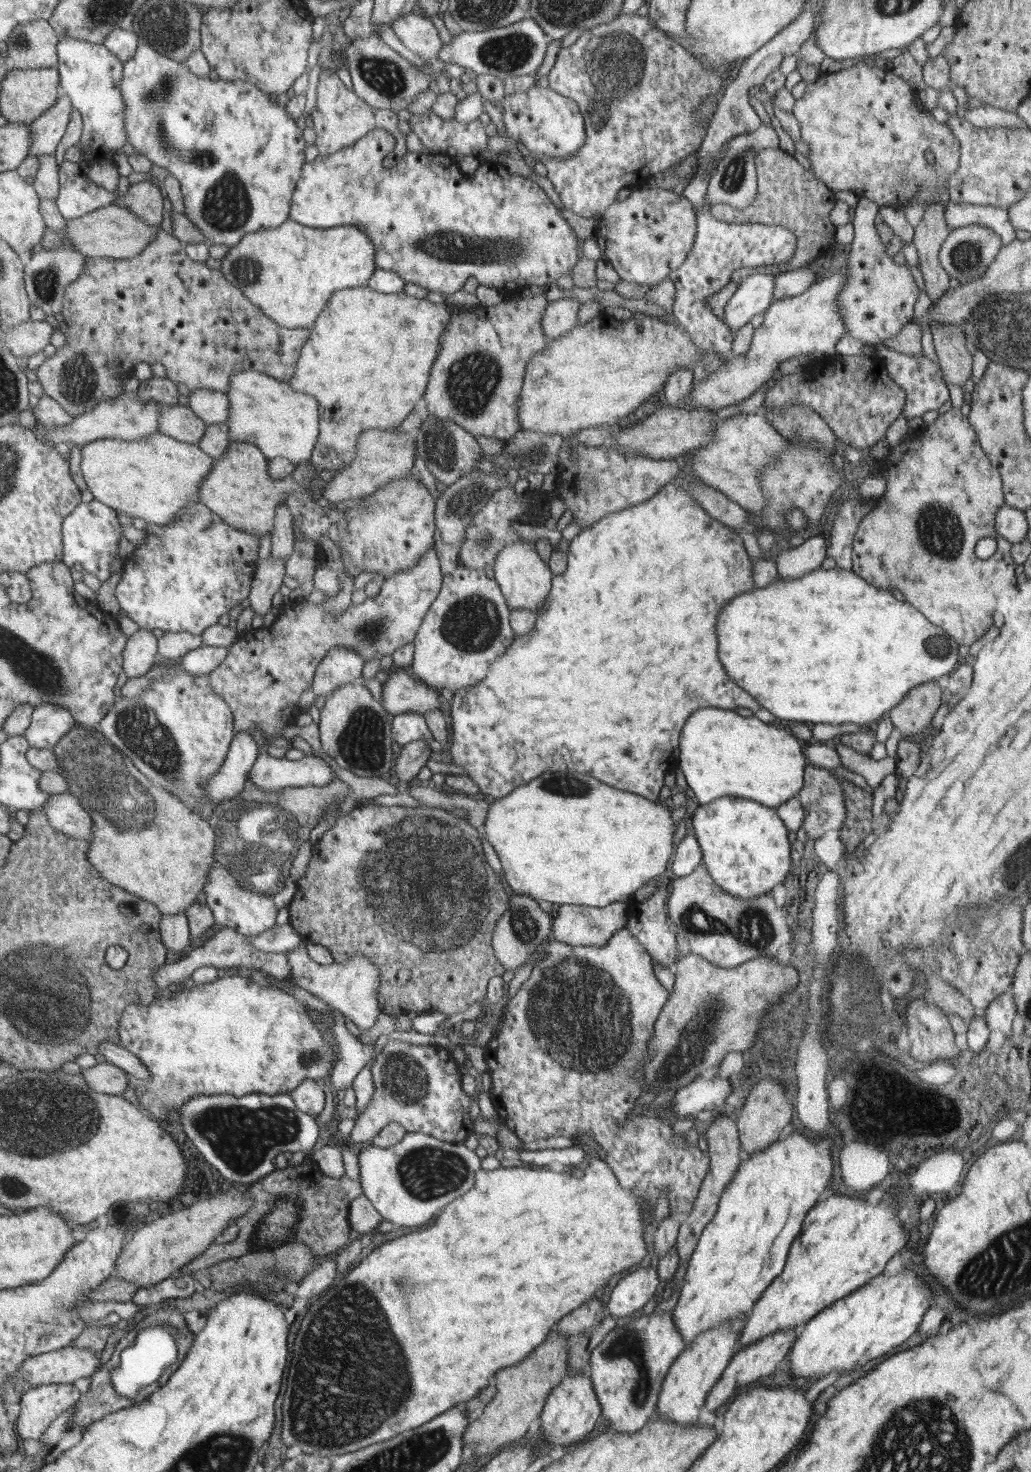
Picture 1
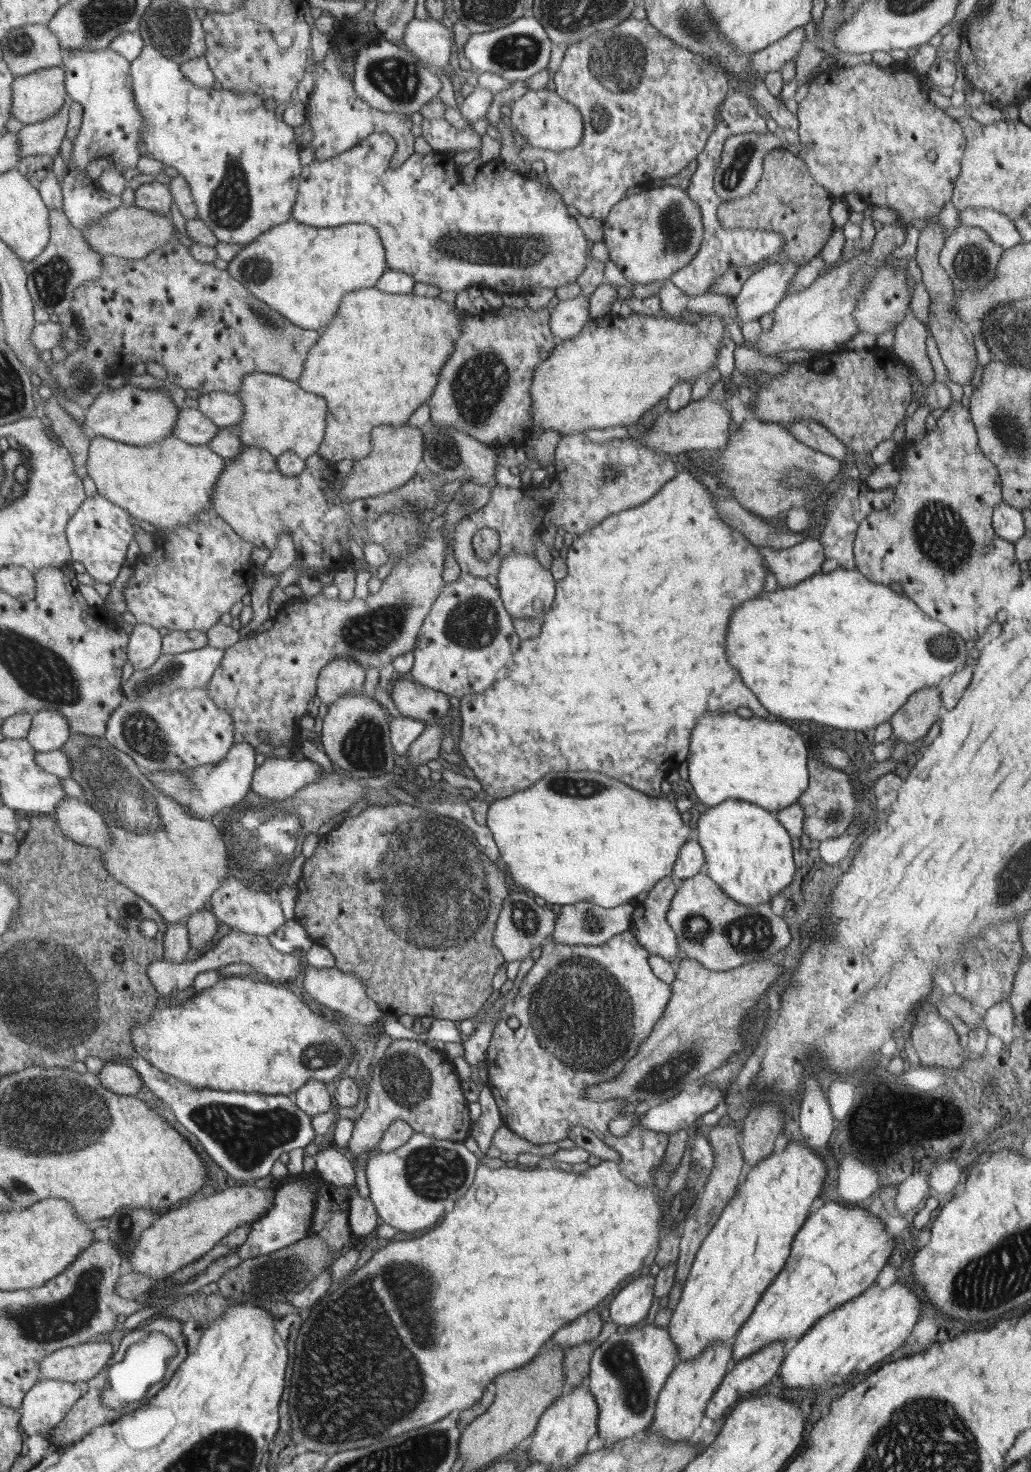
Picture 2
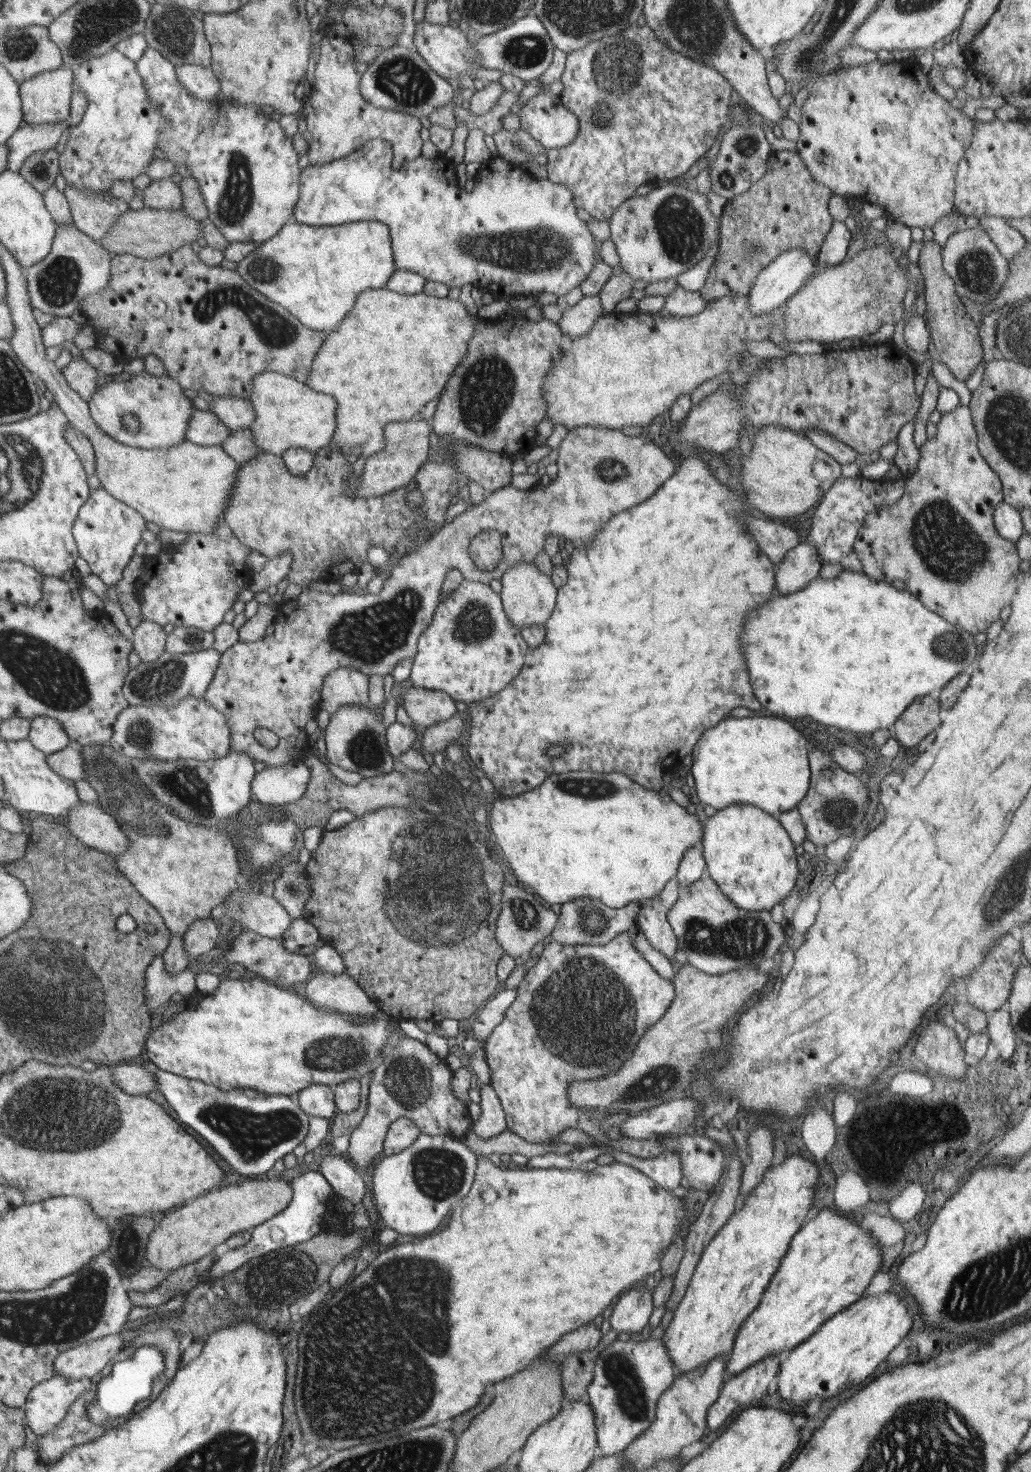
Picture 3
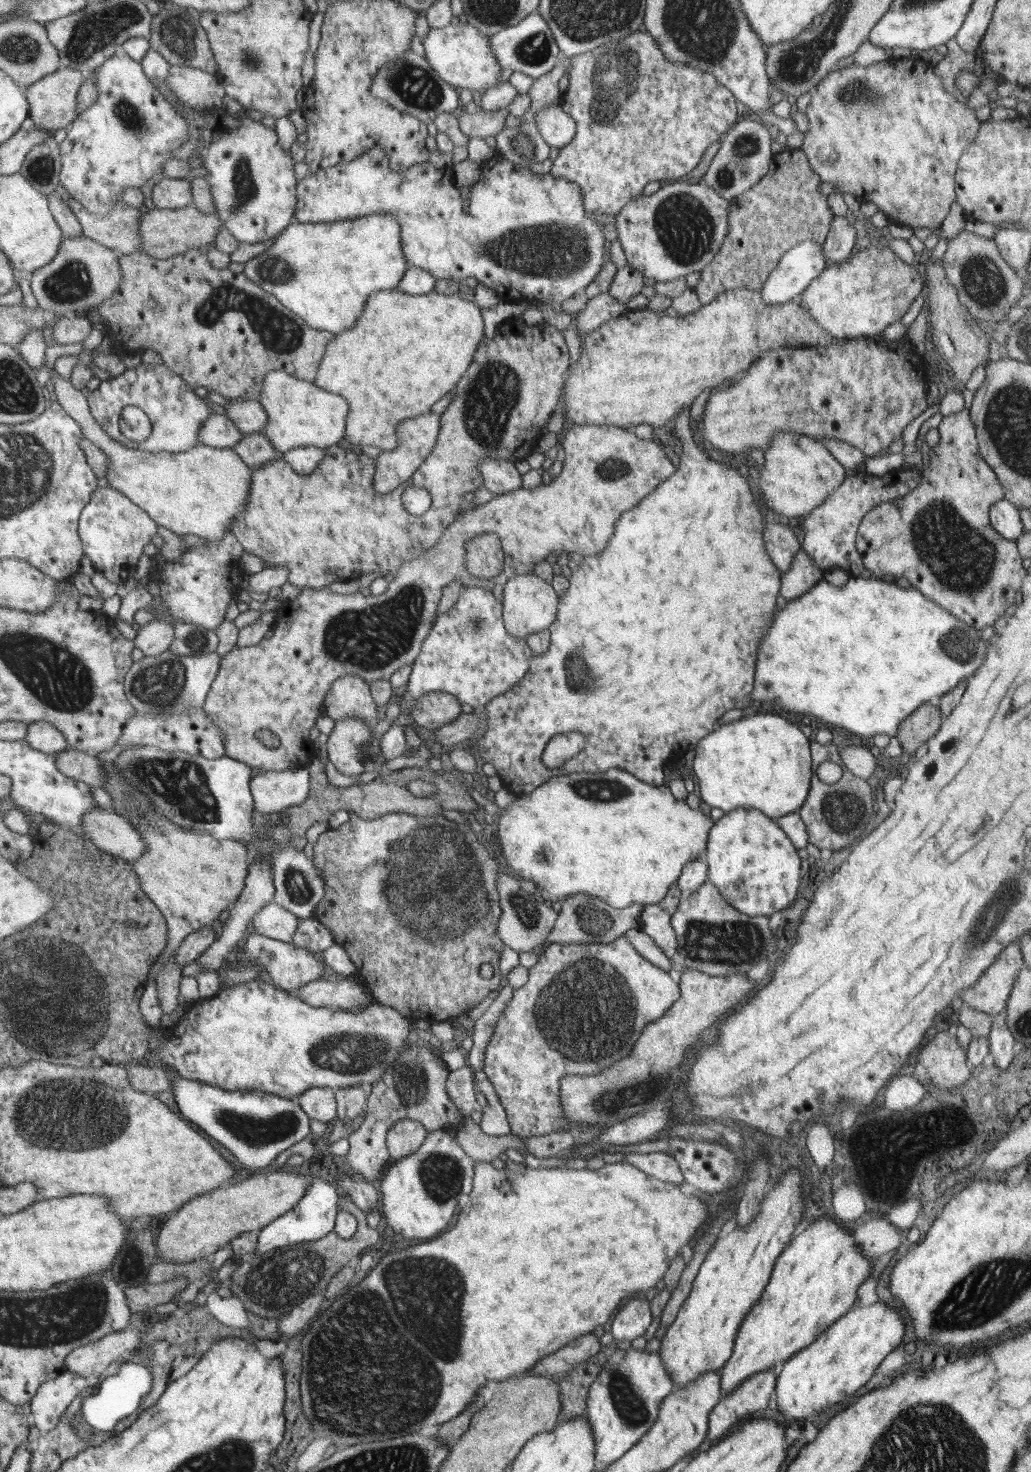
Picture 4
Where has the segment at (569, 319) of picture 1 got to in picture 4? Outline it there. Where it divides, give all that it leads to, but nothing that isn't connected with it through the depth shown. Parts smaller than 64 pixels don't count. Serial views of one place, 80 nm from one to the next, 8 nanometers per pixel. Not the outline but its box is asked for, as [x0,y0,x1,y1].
[574,293,627,334]

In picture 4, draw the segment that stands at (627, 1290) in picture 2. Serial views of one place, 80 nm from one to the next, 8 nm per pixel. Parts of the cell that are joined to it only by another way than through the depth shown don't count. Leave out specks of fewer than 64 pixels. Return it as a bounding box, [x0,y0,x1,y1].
[612,1298,652,1345]

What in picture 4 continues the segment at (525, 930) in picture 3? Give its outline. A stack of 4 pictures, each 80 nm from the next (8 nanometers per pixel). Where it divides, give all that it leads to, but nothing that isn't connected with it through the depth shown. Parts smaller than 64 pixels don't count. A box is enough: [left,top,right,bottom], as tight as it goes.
[499,870,556,953]

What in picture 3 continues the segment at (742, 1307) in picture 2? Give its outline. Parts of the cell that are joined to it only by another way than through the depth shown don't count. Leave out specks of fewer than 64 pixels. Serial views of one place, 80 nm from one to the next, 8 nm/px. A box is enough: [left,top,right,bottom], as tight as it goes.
[664,1155,818,1374]

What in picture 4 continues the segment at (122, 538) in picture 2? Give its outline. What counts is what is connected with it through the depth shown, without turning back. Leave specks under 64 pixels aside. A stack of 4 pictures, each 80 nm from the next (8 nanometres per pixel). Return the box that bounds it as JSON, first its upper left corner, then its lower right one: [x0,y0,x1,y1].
[78,487,158,582]

